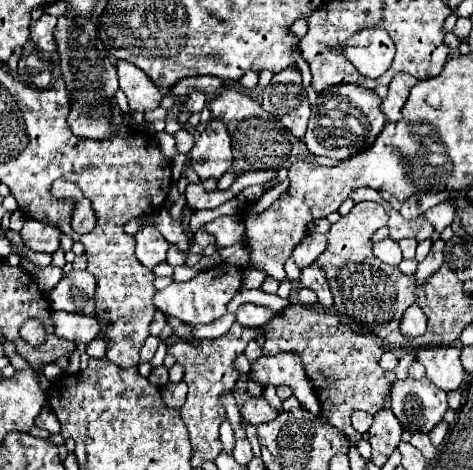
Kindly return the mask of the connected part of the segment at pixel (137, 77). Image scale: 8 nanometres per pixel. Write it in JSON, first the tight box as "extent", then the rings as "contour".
{"extent":[117,60,163,112],"contour":[[[119,60],[117,72],[119,72],[121,90],[127,94],[131,110],[147,112],[147,110],[159,108],[163,94],[159,92],[159,88],[151,82],[151,78],[143,70],[133,66],[131,62]]]}

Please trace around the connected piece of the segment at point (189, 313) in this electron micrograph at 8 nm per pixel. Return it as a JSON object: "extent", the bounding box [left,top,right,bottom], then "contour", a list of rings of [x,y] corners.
{"extent":[153,262,243,324],"contour":[[[221,262],[221,264],[213,266],[211,270],[199,272],[189,282],[181,282],[181,284],[173,282],[165,290],[157,292],[153,298],[153,306],[157,310],[161,310],[167,318],[175,316],[187,324],[211,324],[227,312],[229,300],[241,288],[241,274],[243,274],[243,270],[239,266],[229,264],[229,262]]]}

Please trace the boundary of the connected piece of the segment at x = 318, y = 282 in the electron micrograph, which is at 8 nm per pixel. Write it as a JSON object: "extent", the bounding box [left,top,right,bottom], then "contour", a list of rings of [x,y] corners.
{"extent":[299,262,333,308],"contour":[[[317,262],[301,268],[299,282],[301,282],[301,286],[309,286],[311,290],[317,290],[321,308],[331,308],[333,306],[333,296],[331,296],[331,290],[329,290],[329,282],[325,278],[323,268]]]}

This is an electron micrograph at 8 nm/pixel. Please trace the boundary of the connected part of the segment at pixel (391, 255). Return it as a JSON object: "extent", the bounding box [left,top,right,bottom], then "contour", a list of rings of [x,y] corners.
{"extent":[373,236,403,266],"contour":[[[389,236],[383,238],[383,240],[379,240],[379,242],[375,242],[373,254],[375,254],[375,258],[379,258],[381,262],[391,264],[391,266],[397,266],[403,260],[399,244],[393,238],[389,238]]]}

